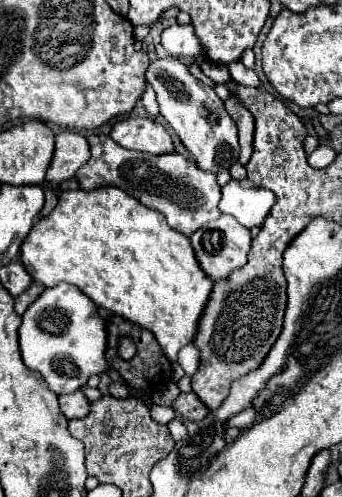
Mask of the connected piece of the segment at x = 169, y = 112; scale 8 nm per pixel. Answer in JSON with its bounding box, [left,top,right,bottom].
[146,58,240,174]

